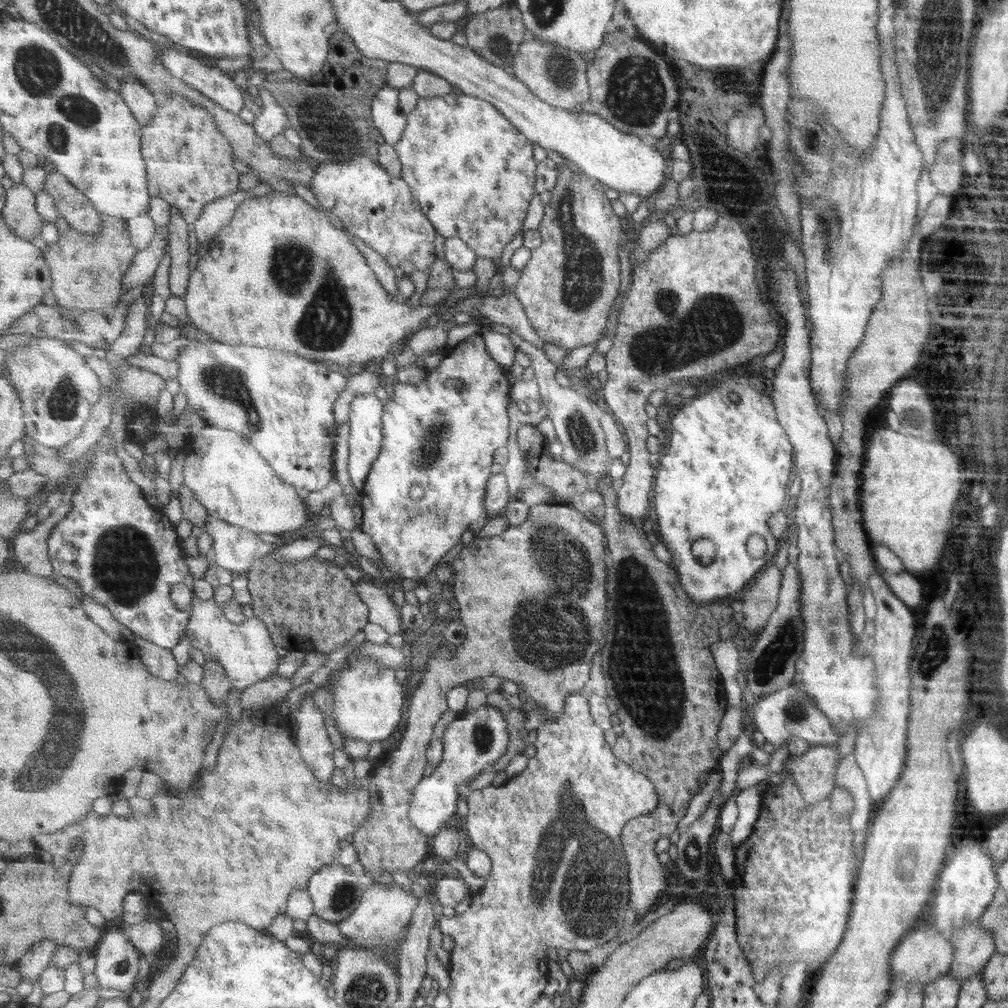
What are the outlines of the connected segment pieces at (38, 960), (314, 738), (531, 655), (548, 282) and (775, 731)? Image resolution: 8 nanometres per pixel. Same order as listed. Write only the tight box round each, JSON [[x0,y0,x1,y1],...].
[[17,939,62,982],[294,693,337,781],[352,504,610,882],[516,166,624,350],[753,684,839,748]]

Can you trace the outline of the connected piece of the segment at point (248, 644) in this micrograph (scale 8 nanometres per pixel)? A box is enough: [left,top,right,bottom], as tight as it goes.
[187,597,280,691]

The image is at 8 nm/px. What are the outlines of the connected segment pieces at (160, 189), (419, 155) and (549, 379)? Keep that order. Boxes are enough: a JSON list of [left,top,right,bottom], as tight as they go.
[[143,93,243,226],[395,93,539,258],[510,330,614,484]]

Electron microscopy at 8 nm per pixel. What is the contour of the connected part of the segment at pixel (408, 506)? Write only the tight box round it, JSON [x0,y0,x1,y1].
[360,331,513,579]

